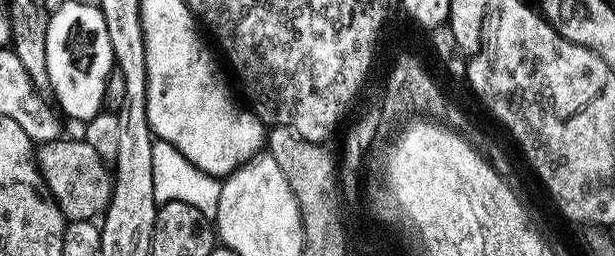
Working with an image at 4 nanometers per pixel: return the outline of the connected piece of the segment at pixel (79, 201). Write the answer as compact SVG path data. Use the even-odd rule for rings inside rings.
M62 137L53 139L50 143L37 143L35 158L37 170L41 172L41 183L57 202L57 208L66 220L74 224L84 219L93 221L109 206L113 194L113 179L105 169L106 162L99 157L99 153L95 153L95 149L91 149L84 138Z

